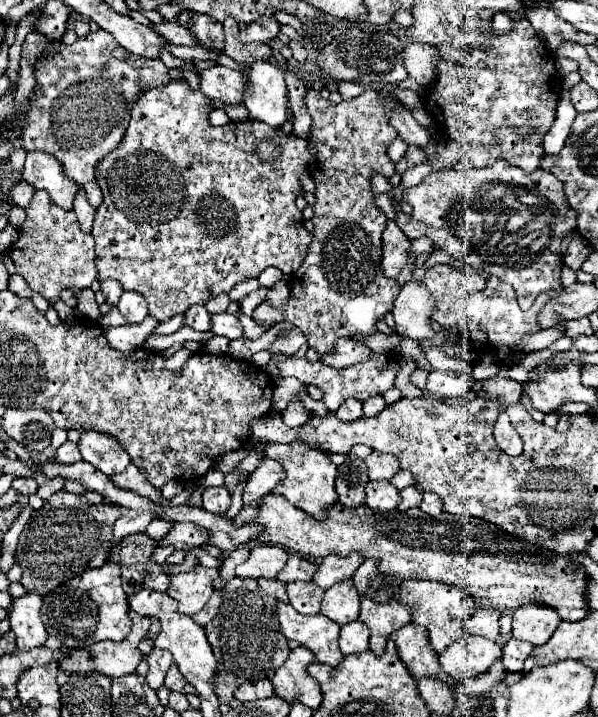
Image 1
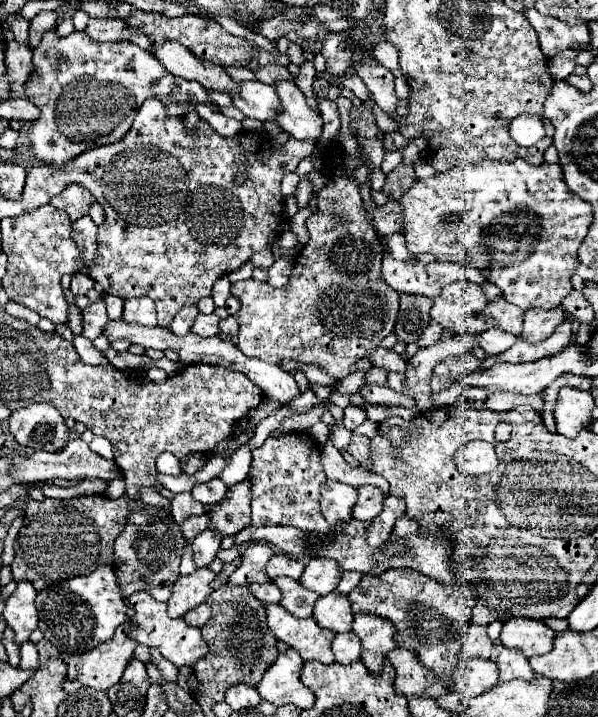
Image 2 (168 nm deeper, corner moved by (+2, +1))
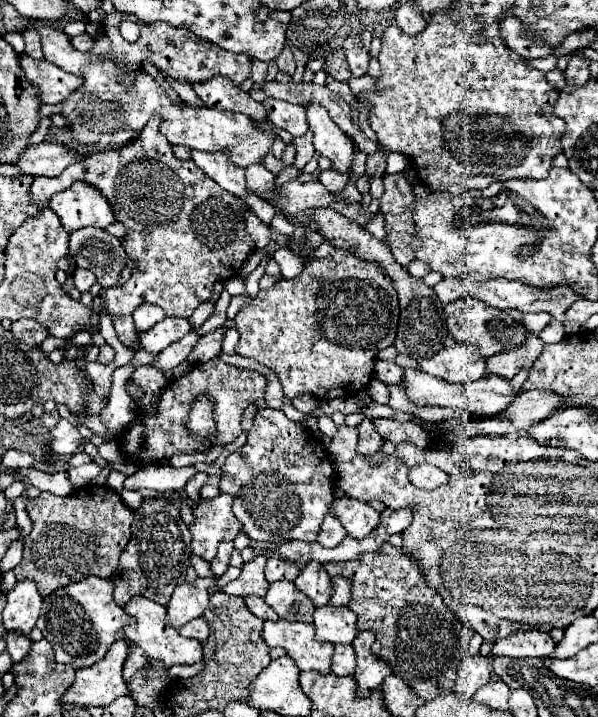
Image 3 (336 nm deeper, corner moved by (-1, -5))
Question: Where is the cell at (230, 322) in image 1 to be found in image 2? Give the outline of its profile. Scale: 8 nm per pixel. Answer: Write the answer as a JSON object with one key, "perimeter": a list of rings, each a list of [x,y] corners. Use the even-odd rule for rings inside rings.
{"perimeter":[[[197,314],[197,318],[193,320],[191,332],[197,336],[217,336],[219,334],[219,316],[217,314]]]}

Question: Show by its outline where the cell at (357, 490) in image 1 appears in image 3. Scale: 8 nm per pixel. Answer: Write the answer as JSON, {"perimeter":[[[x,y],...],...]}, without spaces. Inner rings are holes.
{"perimeter":[[[328,510],[328,514],[324,516],[324,522],[322,522],[322,528],[320,528],[320,534],[316,538],[318,544],[326,546],[326,548],[332,548],[332,546],[338,546],[346,536],[346,530],[342,528],[342,522],[334,516],[334,512]]]}

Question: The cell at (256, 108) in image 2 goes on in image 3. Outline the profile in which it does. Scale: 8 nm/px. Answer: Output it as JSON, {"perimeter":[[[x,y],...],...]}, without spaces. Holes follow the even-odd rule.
{"perimeter":[[[266,98],[262,102],[262,106],[268,112],[268,122],[290,132],[292,136],[302,136],[308,130],[308,122],[306,122],[306,112],[302,106],[296,104],[286,104],[284,100],[274,100],[274,98]]]}

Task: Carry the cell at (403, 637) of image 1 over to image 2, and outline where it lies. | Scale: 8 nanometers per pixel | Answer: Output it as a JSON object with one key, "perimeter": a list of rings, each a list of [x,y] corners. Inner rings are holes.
{"perimeter":[[[391,650],[387,654],[389,662],[395,668],[395,692],[409,698],[409,696],[423,696],[423,698],[439,698],[441,694],[449,692],[439,678],[431,678],[423,664],[415,654],[409,650]]]}

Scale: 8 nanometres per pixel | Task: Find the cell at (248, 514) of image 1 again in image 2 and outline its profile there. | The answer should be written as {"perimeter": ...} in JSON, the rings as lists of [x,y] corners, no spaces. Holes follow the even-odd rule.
{"perimeter":[[[243,480],[239,484],[229,486],[227,496],[207,508],[209,516],[209,528],[215,528],[223,536],[235,536],[241,532],[245,526],[251,524],[251,512],[249,512],[249,502],[251,502],[251,482]]]}

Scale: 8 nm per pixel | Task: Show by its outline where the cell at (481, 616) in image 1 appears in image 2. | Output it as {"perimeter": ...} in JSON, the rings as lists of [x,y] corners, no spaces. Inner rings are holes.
{"perimeter":[[[469,626],[469,636],[459,650],[459,660],[463,658],[493,658],[493,642],[485,636],[485,626]]]}

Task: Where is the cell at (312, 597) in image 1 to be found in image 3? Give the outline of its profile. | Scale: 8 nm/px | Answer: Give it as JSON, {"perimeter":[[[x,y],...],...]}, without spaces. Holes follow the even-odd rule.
{"perimeter":[[[272,582],[264,600],[274,608],[274,612],[284,620],[312,622],[314,604],[294,588],[294,582]]]}

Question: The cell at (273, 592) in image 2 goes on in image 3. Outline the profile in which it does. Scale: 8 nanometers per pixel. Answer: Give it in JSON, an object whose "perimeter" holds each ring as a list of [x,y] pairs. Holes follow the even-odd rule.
{"perimeter":[[[246,596],[244,598],[246,606],[250,608],[250,612],[262,620],[278,620],[278,614],[264,602],[264,598],[258,598],[258,596]]]}

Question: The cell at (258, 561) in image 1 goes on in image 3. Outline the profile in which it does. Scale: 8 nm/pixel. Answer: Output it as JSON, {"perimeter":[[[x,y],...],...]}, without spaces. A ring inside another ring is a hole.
{"perimeter":[[[258,554],[256,558],[252,558],[250,562],[244,562],[242,566],[242,574],[226,584],[226,594],[232,594],[232,596],[264,596],[268,592],[268,586],[270,582],[266,582],[266,576],[264,576],[264,566],[266,566],[266,556],[264,554]]]}

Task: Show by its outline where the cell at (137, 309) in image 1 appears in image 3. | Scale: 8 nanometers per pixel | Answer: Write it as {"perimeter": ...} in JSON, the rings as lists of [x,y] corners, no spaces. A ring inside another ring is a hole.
{"perimeter":[[[150,302],[140,304],[140,306],[134,310],[132,316],[134,316],[134,322],[136,322],[138,332],[146,332],[148,328],[152,328],[154,324],[158,324],[160,320],[166,318],[164,310],[158,308],[156,304],[150,304]]]}

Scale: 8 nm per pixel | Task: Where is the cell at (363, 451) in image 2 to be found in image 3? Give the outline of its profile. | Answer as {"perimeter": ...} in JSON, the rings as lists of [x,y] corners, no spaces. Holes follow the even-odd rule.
{"perimeter":[[[340,426],[338,434],[332,438],[332,444],[328,448],[328,454],[332,462],[350,462],[358,456],[358,430]]]}

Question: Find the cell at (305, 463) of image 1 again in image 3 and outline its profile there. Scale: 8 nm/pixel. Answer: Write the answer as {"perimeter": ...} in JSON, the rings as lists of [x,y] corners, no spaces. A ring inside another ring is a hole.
{"perimeter":[[[260,408],[254,418],[254,428],[242,448],[232,452],[222,468],[220,490],[234,496],[234,516],[242,522],[244,534],[252,540],[284,542],[284,540],[306,540],[314,542],[318,538],[318,528],[322,526],[324,512],[332,504],[330,490],[334,486],[334,466],[320,440],[314,440],[306,430],[288,420],[280,410]]]}

